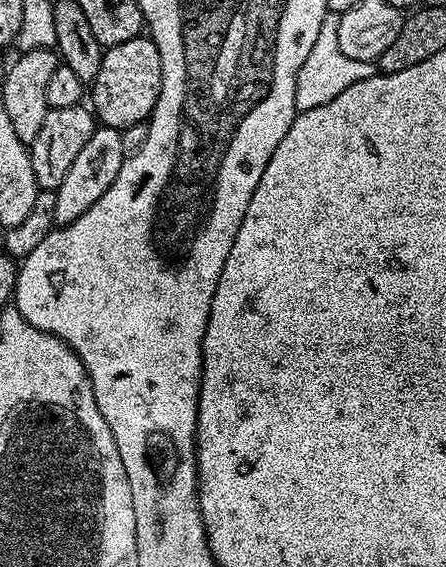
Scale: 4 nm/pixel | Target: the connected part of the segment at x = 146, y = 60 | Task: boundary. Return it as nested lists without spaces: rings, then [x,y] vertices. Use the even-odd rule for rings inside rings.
[[[138,37],[131,41],[123,41],[123,45],[104,48],[99,77],[95,77],[91,84],[91,110],[104,126],[124,129],[148,120],[159,101],[160,92],[159,49],[152,39]]]

